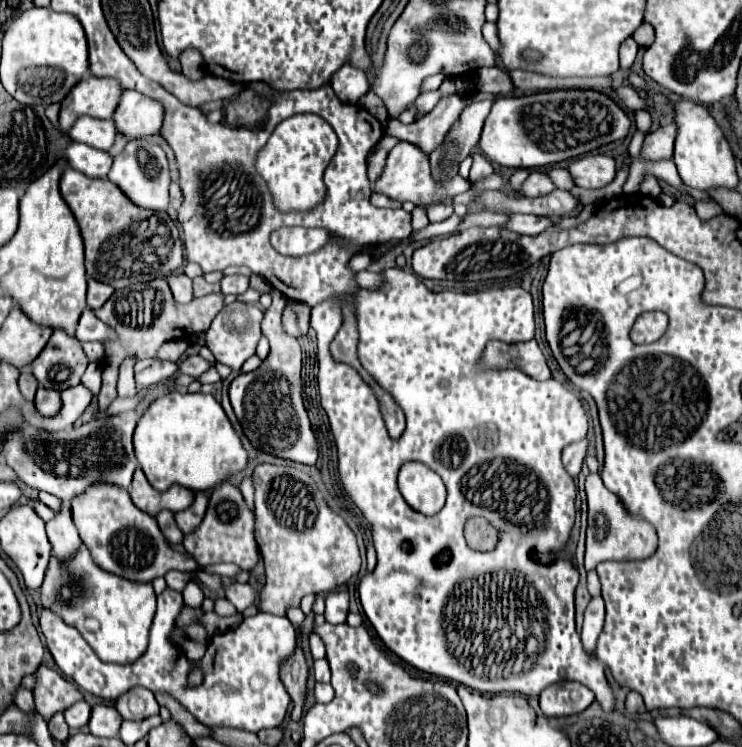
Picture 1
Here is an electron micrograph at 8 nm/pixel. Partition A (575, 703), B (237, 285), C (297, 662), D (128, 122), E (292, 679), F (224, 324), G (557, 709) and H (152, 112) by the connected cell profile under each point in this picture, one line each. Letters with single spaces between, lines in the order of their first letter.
A G
B
C E
D H
F

